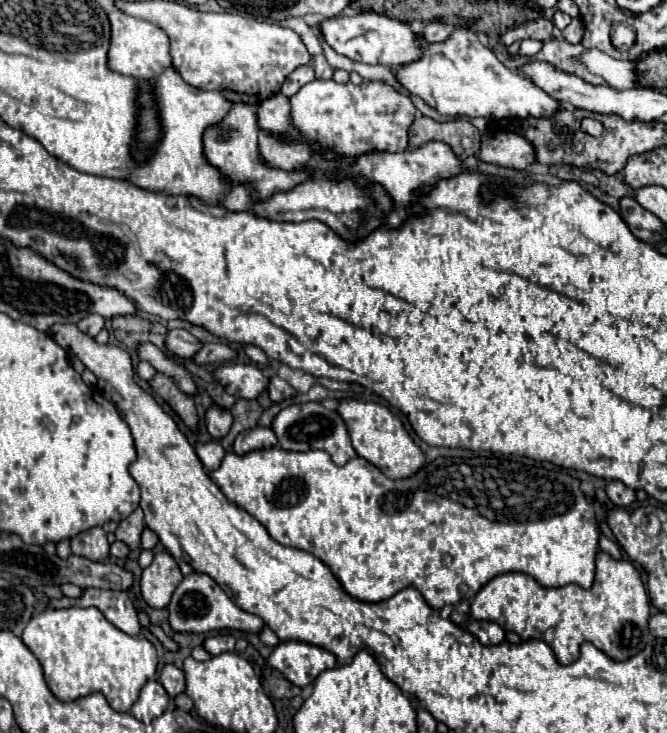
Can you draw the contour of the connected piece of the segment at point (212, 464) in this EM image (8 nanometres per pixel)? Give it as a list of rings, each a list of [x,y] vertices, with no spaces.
[[[208,442],[208,444],[198,444],[196,446],[196,454],[200,458],[200,462],[204,464],[206,470],[216,470],[222,462],[222,458],[226,456],[224,448],[220,446],[220,442]]]

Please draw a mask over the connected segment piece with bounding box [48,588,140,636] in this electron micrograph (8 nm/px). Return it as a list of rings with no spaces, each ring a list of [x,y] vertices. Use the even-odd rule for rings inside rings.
[[[84,588],[80,598],[50,598],[48,608],[70,608],[70,606],[94,606],[98,608],[116,628],[130,636],[140,634],[140,622],[136,616],[136,608],[126,592],[118,590],[100,590],[100,588]]]

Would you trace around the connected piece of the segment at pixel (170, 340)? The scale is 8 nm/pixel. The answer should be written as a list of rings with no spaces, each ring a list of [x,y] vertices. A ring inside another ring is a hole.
[[[178,328],[178,330],[170,330],[168,332],[166,346],[178,358],[192,358],[202,348],[202,342],[198,338],[194,338],[190,332]]]

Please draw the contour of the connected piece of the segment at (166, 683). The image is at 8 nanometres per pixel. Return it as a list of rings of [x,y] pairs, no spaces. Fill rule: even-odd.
[[[166,664],[160,672],[160,682],[166,688],[166,692],[174,698],[178,694],[184,692],[186,682],[184,682],[184,672],[180,668],[176,668],[174,664]]]

